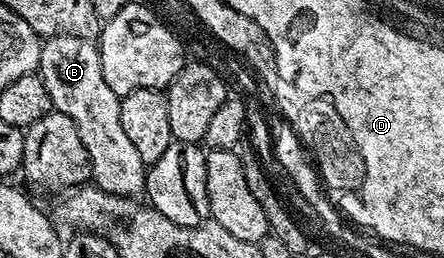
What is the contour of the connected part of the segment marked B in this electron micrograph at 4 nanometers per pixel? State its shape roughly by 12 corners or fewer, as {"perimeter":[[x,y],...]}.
{"perimeter":[[89,38],[42,42],[51,107],[84,140],[93,185],[146,188],[120,99]]}

